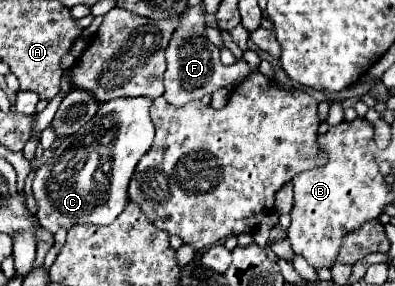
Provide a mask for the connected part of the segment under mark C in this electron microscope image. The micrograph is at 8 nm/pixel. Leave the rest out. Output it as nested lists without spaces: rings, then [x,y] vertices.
[[[147,97],[101,103],[97,115],[79,133],[69,135],[55,151],[55,157],[35,171],[33,193],[39,205],[37,219],[43,229],[55,235],[59,229],[79,223],[109,225],[121,215],[129,201],[129,179],[155,135],[149,107],[151,99]]]

